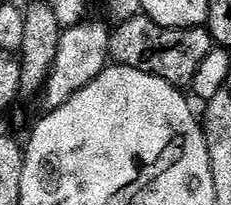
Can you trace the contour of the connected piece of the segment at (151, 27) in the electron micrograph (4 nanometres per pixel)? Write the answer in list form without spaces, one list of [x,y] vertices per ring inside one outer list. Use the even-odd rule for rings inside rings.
[[[147,16],[128,18],[120,27],[111,31],[109,52],[111,61],[118,66],[129,66],[147,74],[158,76],[177,88],[191,87],[194,72],[198,72],[202,60],[210,56],[214,43],[204,26],[194,28],[162,28]]]

